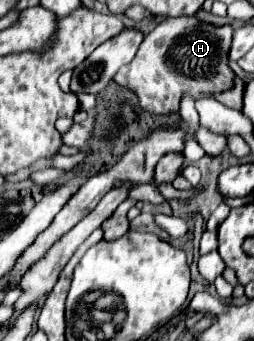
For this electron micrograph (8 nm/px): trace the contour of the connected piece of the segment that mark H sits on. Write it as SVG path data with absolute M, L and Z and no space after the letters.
M180 17L180 19L164 19L154 27L150 35L146 35L144 43L140 45L136 57L132 63L120 67L120 71L114 75L114 81L126 89L132 89L138 99L140 107L154 115L170 115L178 111L178 101L184 91L192 91L192 95L198 99L202 93L212 95L212 91L224 91L228 83L232 81L232 69L228 65L228 47L232 41L232 27L214 27L204 25L196 17Z

